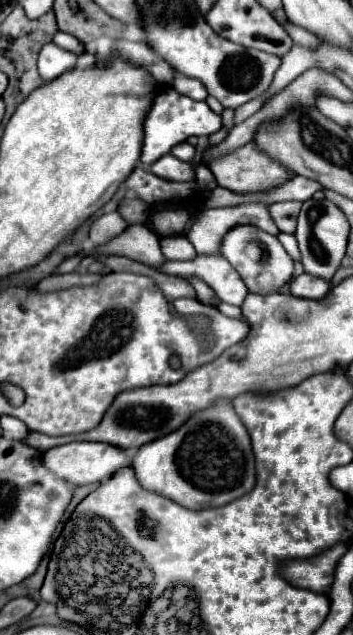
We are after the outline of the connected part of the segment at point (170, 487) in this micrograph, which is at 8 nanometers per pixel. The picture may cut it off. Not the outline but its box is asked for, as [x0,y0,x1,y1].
[134,403,256,511]

